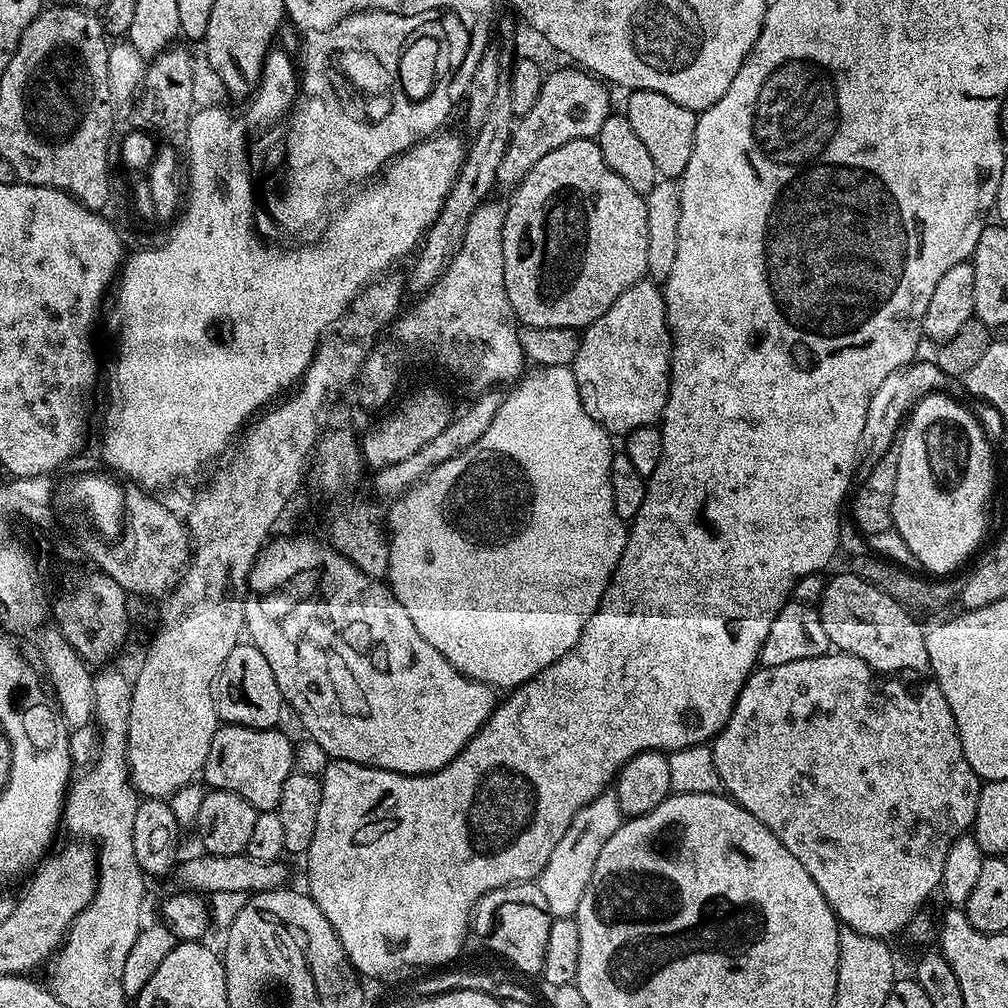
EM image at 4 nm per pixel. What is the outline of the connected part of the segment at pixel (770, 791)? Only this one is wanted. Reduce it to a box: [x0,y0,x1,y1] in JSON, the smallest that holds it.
[711,650,982,938]

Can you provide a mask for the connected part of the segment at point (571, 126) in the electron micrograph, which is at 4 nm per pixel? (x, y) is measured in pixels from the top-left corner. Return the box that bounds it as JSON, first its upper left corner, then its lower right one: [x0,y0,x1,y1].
[496,67,613,189]

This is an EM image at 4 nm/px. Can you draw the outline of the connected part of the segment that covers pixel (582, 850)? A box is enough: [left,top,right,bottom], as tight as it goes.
[538,790,622,920]

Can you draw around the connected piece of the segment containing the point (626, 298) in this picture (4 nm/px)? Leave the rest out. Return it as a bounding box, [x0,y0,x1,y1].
[570,278,672,434]

